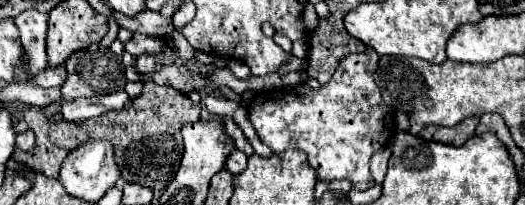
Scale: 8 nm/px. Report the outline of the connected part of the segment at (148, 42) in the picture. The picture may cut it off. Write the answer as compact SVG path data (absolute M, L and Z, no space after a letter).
M134 32L132 40L128 44L124 44L124 50L130 52L132 56L140 56L140 54L160 54L164 46L162 38L150 38L150 36L142 36L138 32Z

